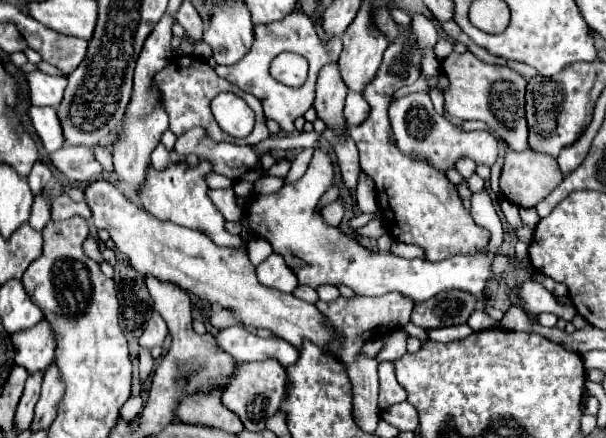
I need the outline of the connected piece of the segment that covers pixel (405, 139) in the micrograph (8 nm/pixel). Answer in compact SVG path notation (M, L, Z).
M416 91L394 99L390 105L390 123L396 143L402 151L410 155L426 155L426 159L430 159L430 163L442 171L452 167L460 155L468 155L476 163L484 163L488 167L498 159L498 139L494 139L490 131L460 131L454 123L434 111L428 91Z

